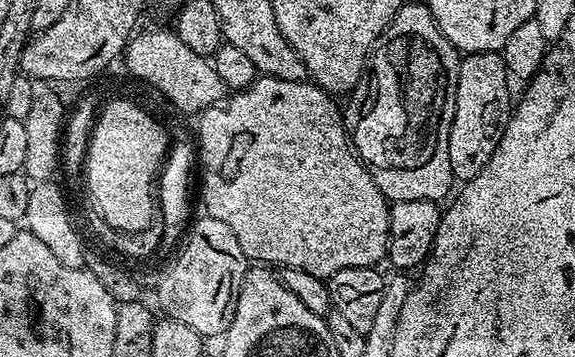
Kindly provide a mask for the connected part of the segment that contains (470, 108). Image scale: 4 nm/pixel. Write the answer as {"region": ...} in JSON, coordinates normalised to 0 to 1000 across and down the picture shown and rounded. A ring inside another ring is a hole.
{"region":[[[816,148],[800,174],[797,244],[793,246],[793,308],[783,356],[783,479],[795,510],[824,501],[873,389],[873,367],[894,303],[894,261],[883,252],[887,218],[870,148]]]}

